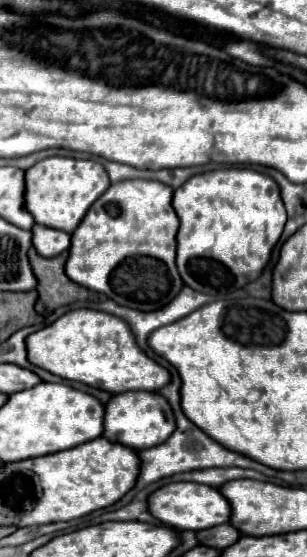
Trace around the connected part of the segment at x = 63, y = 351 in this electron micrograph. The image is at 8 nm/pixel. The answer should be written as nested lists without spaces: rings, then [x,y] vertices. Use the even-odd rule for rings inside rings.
[[[68,311],[52,325],[28,335],[26,347],[28,359],[34,365],[60,375],[62,379],[78,381],[110,393],[124,393],[130,389],[158,391],[170,383],[170,373],[138,347],[128,323],[104,311]]]

